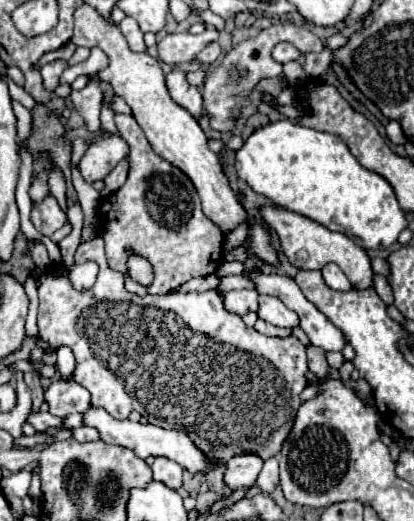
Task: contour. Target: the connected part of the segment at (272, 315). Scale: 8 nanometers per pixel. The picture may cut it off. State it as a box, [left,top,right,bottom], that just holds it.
[257,295,299,329]

